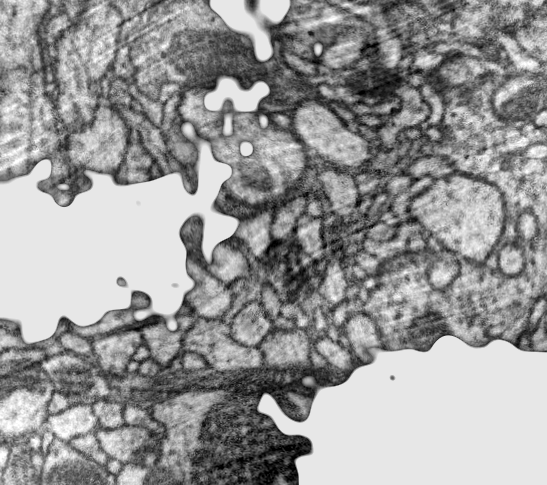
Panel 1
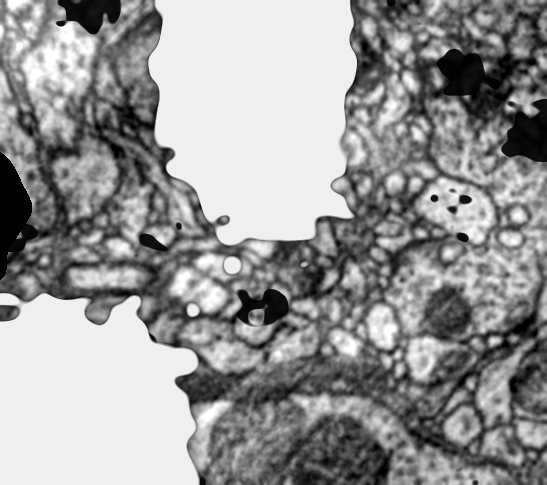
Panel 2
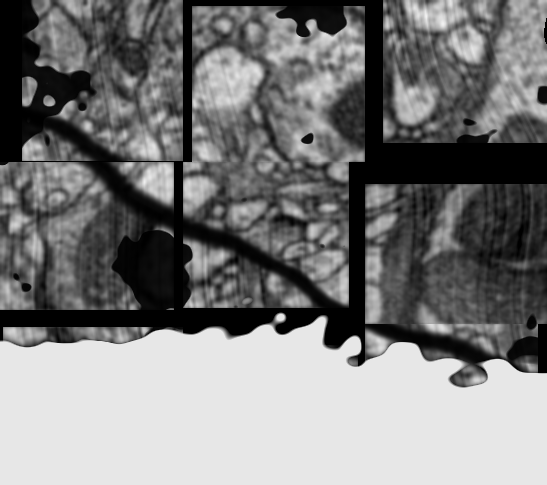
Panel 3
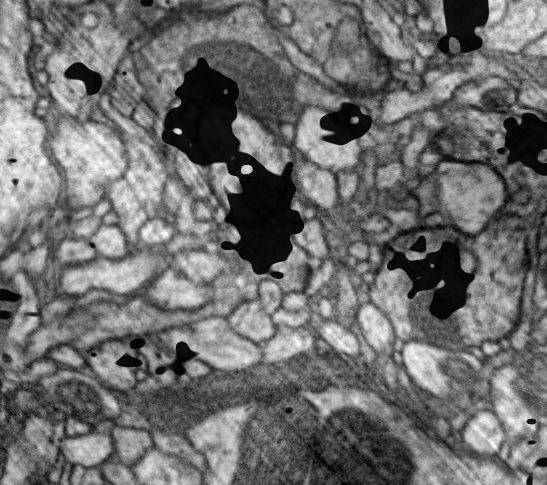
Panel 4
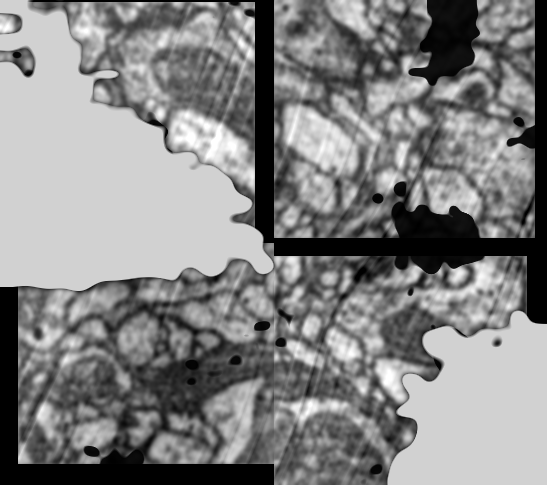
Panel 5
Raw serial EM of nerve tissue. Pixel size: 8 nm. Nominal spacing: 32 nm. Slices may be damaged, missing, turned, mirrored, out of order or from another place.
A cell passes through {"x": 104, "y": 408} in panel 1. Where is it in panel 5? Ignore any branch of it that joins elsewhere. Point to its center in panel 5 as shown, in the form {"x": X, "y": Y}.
{"x": 144, "y": 423}

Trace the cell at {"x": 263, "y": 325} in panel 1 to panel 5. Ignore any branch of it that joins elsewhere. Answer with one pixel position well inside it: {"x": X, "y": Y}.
{"x": 254, "y": 298}

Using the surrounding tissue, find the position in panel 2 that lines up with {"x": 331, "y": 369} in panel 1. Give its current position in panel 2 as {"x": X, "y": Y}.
{"x": 341, "y": 360}

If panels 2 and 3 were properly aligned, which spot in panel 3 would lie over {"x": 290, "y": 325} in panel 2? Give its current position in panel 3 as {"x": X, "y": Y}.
{"x": 332, "y": 239}

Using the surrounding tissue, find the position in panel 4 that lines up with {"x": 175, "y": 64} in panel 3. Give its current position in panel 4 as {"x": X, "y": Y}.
{"x": 487, "y": 138}

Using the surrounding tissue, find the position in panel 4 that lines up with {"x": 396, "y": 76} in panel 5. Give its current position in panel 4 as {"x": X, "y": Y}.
{"x": 420, "y": 89}

